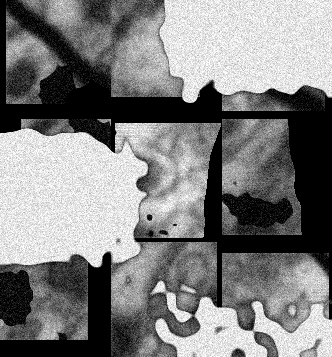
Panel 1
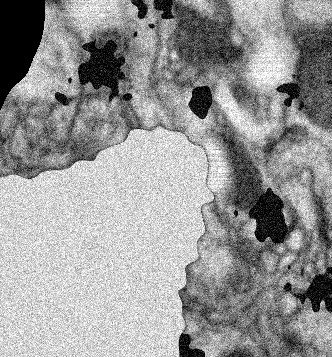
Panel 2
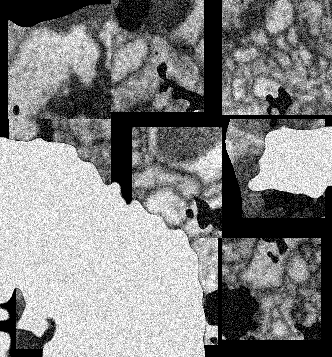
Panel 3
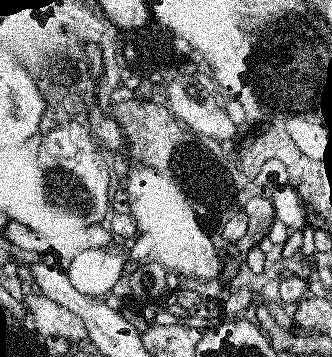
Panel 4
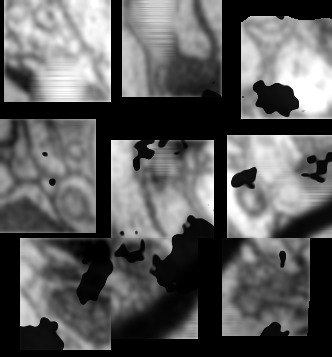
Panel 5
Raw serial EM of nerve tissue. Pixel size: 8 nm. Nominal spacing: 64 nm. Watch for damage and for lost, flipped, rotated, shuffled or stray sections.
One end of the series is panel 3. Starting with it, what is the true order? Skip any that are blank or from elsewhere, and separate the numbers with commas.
3, 4, 2, 1, 5

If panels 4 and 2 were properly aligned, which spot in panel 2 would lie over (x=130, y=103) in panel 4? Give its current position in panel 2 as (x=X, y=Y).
(x=173, y=85)

